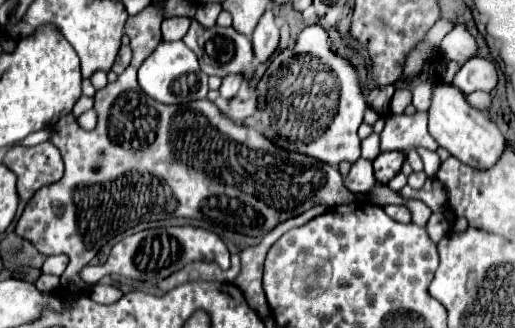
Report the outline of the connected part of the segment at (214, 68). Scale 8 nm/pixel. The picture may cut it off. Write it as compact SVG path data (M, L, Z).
M192 20L192 26L190 26L188 34L182 38L182 42L196 52L202 70L210 76L222 78L228 74L242 74L244 78L250 78L254 72L254 68L252 68L252 44L246 36L238 34L234 28L214 26L212 30L206 30L196 20Z

